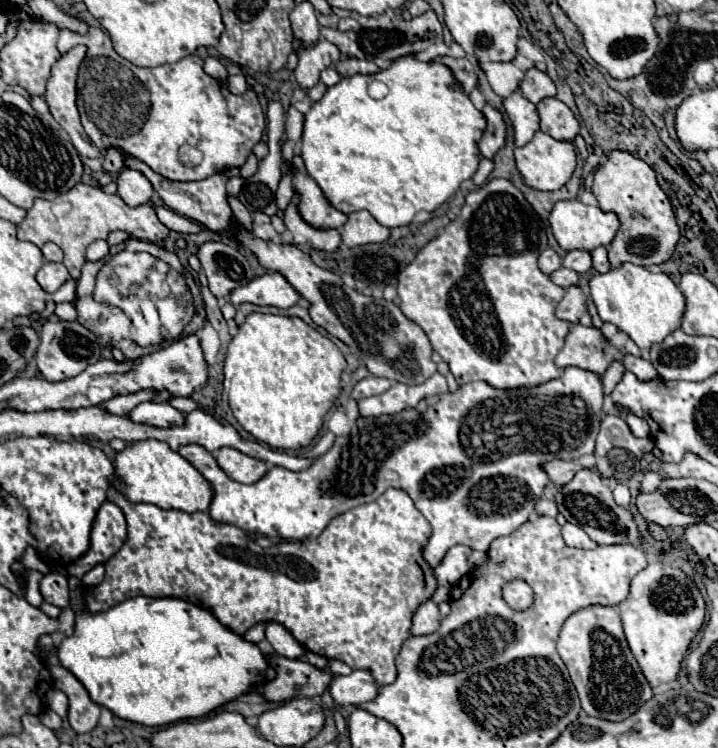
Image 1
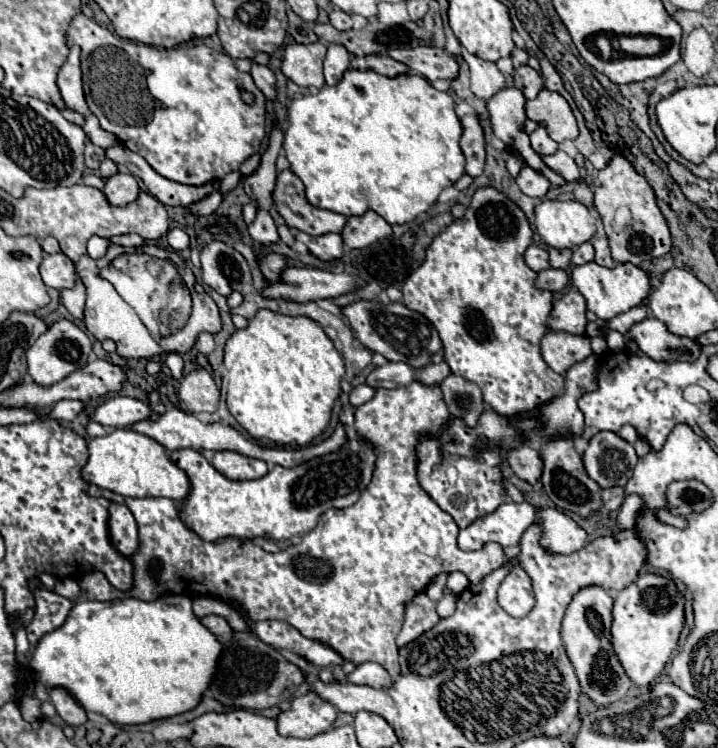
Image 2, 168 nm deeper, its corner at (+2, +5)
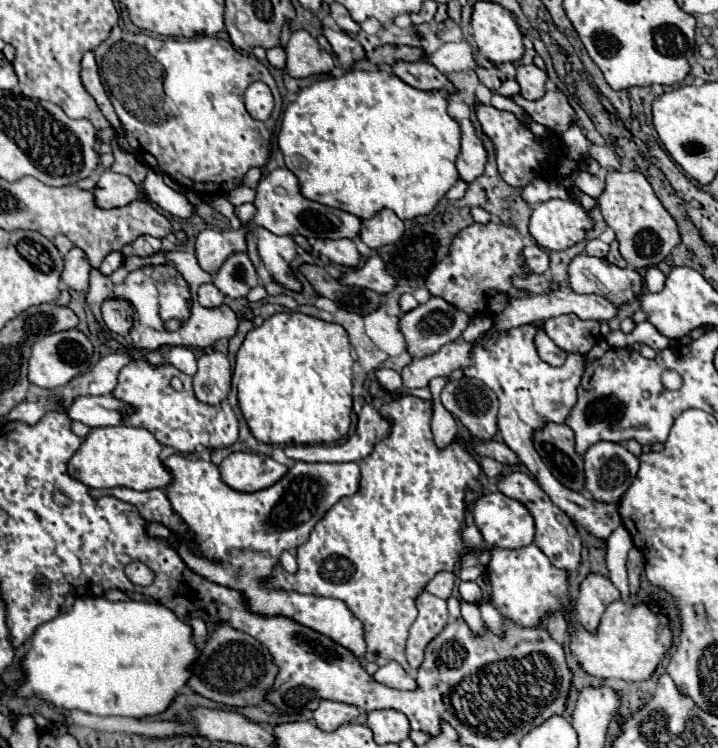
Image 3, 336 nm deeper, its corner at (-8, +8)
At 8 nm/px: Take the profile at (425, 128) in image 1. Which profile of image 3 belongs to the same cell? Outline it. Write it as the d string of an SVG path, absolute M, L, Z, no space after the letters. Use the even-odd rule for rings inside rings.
M352 70L348 74L342 74L340 78L324 78L314 82L308 88L302 88L298 92L298 98L294 102L288 104L284 116L282 116L282 128L278 134L278 146L284 154L286 166L298 176L300 180L300 188L302 194L308 200L320 202L324 206L332 206L332 208L340 208L346 210L362 220L372 218L376 212L390 208L396 212L398 218L408 220L408 218L416 218L416 216L426 216L434 210L434 206L438 204L438 200L456 184L456 180L460 178L460 174L456 172L456 158L460 154L460 124L456 124L456 120L448 114L448 100L438 92L438 90L418 90L412 88L410 84L402 82L396 74L384 72L384 70Z

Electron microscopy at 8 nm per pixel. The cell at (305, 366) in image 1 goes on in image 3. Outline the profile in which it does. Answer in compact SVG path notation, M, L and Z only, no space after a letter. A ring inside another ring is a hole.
M278 312L274 316L270 316L268 320L264 320L262 326L250 330L246 334L246 340L242 342L238 354L236 354L236 368L234 374L238 376L238 404L242 410L242 416L246 418L252 434L256 436L256 440L260 442L270 442L270 444L278 444L278 446L288 446L288 444L322 444L322 442L336 442L342 436L346 436L348 428L350 428L350 412L352 412L352 348L346 336L346 330L340 324L332 324L332 322L324 322L320 318L314 316L306 316L302 312Z

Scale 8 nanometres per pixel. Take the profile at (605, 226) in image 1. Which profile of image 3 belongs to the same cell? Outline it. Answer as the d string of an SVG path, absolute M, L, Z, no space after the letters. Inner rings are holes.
M548 200L534 206L530 234L548 250L566 250L586 238L594 228L590 212L572 200Z

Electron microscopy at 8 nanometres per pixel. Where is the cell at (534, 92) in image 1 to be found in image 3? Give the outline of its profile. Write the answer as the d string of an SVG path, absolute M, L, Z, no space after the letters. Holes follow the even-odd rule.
M518 66L516 70L516 82L520 84L520 94L526 100L538 100L544 96L544 86L548 82L548 74L540 70L538 66Z

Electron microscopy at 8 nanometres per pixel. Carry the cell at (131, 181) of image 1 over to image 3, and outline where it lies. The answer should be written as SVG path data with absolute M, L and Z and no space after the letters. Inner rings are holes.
M106 170L100 176L94 194L96 194L96 204L100 208L118 208L138 198L138 186L130 180L130 176Z

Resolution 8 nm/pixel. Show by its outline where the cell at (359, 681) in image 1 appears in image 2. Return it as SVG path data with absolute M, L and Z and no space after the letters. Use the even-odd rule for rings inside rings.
M362 663L362 665L358 665L356 671L348 675L348 681L356 683L356 685L370 685L374 689L392 687L392 677L378 663Z

